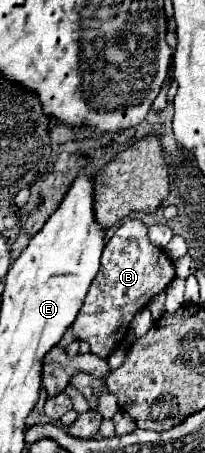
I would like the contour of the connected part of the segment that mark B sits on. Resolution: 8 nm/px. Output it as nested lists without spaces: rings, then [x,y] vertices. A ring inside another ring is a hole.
[[[138,218],[126,220],[104,246],[100,272],[92,280],[86,300],[74,324],[70,326],[74,338],[88,342],[90,352],[102,358],[110,356],[110,352],[124,342],[130,320],[142,308],[146,308],[148,302],[174,280],[174,276],[174,262],[166,256],[162,248],[150,244],[148,226]]]

